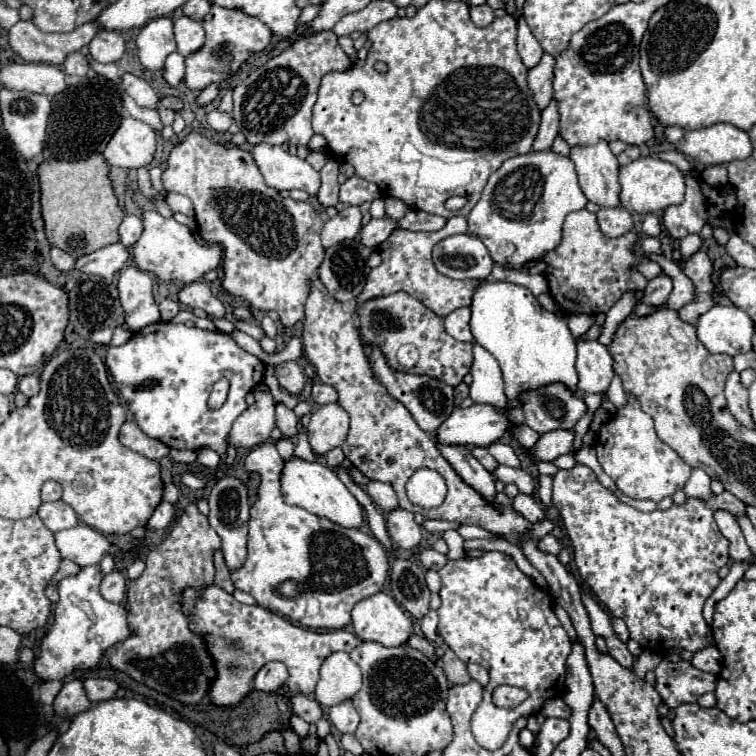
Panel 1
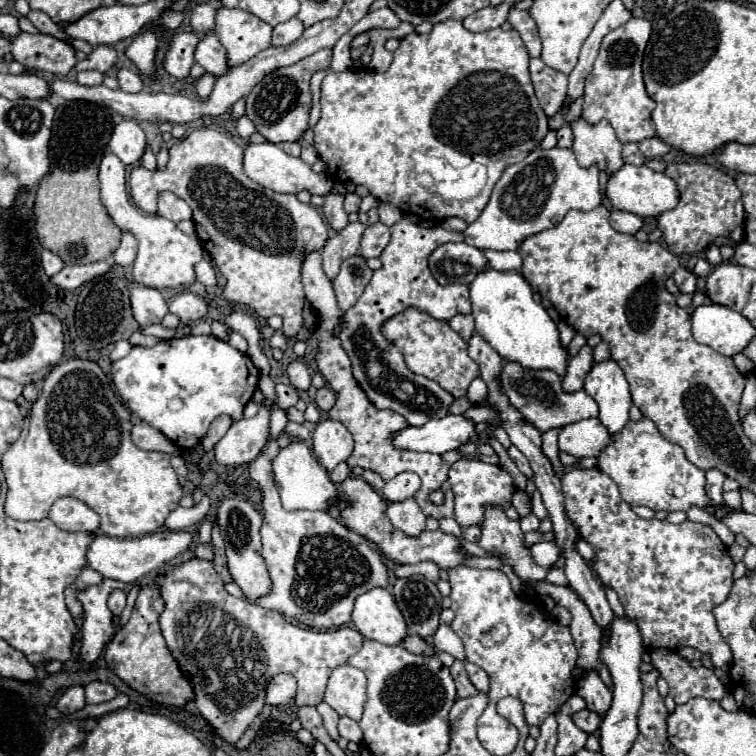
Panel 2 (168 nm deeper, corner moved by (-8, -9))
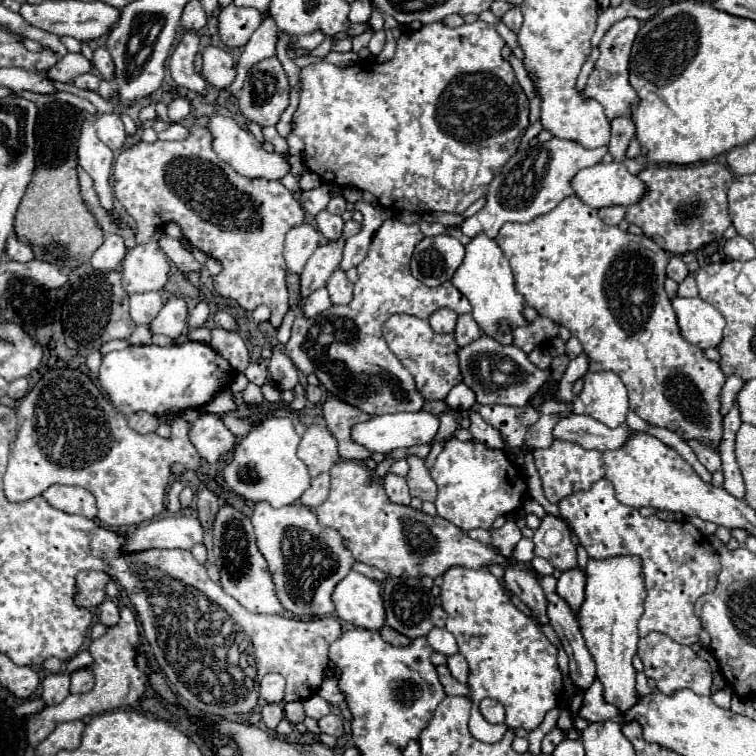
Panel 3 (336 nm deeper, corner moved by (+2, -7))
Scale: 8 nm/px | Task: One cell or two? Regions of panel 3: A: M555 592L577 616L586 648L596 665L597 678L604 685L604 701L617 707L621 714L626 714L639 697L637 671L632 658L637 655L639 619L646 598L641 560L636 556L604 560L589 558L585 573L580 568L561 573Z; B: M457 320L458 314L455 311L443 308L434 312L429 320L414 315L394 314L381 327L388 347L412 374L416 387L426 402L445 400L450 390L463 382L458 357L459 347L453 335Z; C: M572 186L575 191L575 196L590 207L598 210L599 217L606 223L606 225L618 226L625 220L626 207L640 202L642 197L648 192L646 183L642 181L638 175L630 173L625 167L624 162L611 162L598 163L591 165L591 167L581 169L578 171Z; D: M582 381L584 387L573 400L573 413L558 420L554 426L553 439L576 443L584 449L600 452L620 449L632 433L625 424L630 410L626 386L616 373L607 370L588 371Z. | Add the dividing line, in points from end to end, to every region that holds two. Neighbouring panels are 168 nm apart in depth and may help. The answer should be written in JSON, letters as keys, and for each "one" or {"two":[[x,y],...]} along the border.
{"A":{"two":[[585,573],[584,599],[577,615]]},"B":{"two":[[429,320],[429,324],[434,331],[452,334]]},"C":{"two":[[625,207],[611,205],[602,206],[598,210]]},"D":{"two":[[573,412],[589,414],[612,428],[619,424],[624,424]]}}

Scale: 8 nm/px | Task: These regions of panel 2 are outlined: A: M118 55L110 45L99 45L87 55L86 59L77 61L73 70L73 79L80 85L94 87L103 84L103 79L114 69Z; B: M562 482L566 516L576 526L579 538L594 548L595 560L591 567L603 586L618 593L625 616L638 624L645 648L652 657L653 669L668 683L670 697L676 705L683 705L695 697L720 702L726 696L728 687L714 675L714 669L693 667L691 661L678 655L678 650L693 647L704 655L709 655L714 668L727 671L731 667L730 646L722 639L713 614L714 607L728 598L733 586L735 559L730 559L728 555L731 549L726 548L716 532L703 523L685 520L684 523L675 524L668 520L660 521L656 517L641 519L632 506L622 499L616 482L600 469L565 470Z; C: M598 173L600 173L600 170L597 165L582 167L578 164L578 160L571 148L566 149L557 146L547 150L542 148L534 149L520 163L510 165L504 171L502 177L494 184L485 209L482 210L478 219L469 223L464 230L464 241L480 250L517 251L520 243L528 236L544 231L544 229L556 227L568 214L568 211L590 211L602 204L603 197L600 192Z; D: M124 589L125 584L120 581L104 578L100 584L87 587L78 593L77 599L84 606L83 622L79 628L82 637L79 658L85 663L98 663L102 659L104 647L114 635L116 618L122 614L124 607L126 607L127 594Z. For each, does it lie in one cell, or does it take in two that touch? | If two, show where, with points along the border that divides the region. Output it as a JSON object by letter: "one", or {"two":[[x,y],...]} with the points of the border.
{"A":{"two":[[73,73],[79,70],[95,69],[105,75]]},"B":{"two":[[649,650],[665,647],[669,650],[677,651]]},"C":"one","D":{"two":[[123,590],[117,588],[106,600],[107,608],[115,618]]}}

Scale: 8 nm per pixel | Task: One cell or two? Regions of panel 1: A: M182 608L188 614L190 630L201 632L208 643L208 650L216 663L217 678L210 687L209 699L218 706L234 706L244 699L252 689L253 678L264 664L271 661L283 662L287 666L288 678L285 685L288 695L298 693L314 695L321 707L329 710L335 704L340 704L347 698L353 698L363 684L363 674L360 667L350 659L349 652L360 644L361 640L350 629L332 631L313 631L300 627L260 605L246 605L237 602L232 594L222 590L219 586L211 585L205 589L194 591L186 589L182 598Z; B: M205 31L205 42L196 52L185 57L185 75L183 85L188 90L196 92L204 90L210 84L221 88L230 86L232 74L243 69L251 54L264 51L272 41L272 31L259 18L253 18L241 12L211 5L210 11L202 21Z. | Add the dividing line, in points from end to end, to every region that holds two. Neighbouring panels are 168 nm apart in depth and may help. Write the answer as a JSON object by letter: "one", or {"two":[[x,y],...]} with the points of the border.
{"A":{"two":[[348,653],[344,650],[338,650],[321,664],[319,679],[316,682],[313,694]]},"B":"one"}

